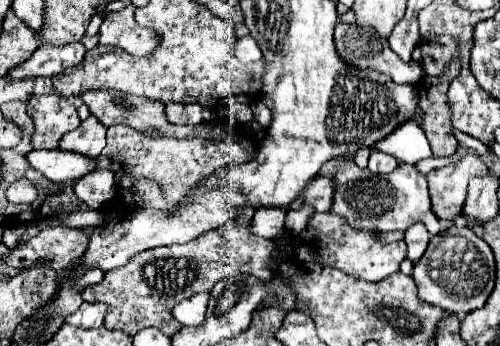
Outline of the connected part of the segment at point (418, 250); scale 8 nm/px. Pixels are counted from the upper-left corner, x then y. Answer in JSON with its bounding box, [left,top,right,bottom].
[404,225,430,263]

